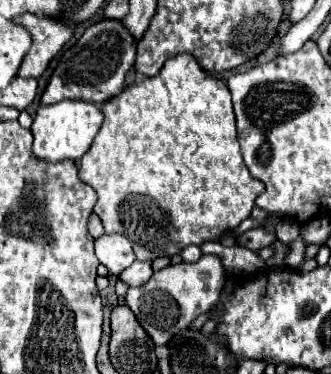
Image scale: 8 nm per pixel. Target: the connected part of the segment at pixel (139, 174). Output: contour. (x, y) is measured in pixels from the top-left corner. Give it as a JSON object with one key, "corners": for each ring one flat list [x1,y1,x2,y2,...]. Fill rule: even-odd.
{"corners":[[176,55,164,63,164,67,160,69,160,73,156,77,136,79,136,83,128,85,120,95,114,95,112,99,108,99,108,103,102,105,102,113,104,113,104,123,102,123,92,147,80,159,80,169,78,169,80,181,88,183,96,191,98,201,96,201,94,213,102,219,106,233,126,235,132,241,132,247,134,247,134,253,138,259,156,259,156,257,176,255,192,243,200,245,204,241,216,241,220,235,238,227,250,215,250,211,254,207,254,199,264,191,264,183,254,179,242,161,242,153,240,153,240,145,238,145,238,137,236,137,236,121,234,121,230,91,228,91,226,83,222,79,212,77,208,71,204,71,200,67,200,63,196,63,196,59,192,59,192,55]]}

